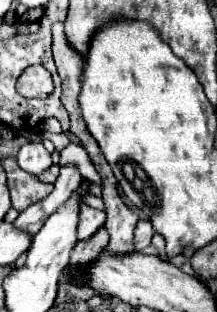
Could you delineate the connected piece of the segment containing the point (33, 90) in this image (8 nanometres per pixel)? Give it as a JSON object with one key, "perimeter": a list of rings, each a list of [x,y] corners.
{"perimeter":[[[30,66],[18,78],[18,92],[24,98],[48,98],[54,92],[52,74],[44,66]]]}

